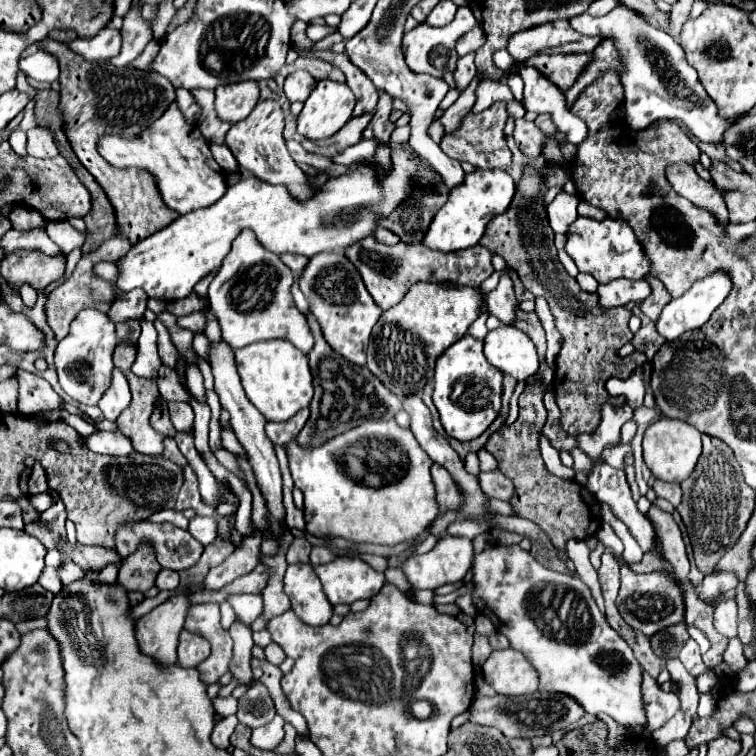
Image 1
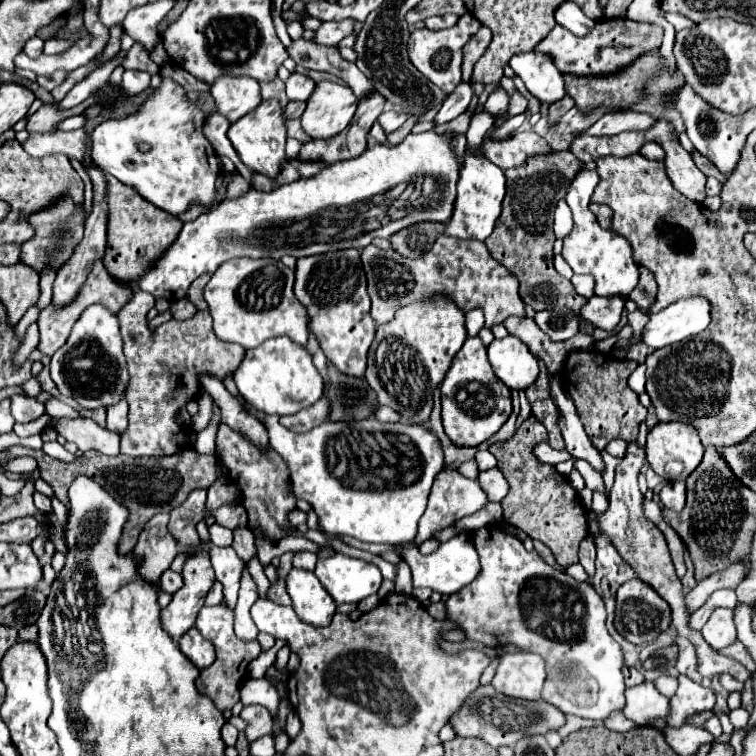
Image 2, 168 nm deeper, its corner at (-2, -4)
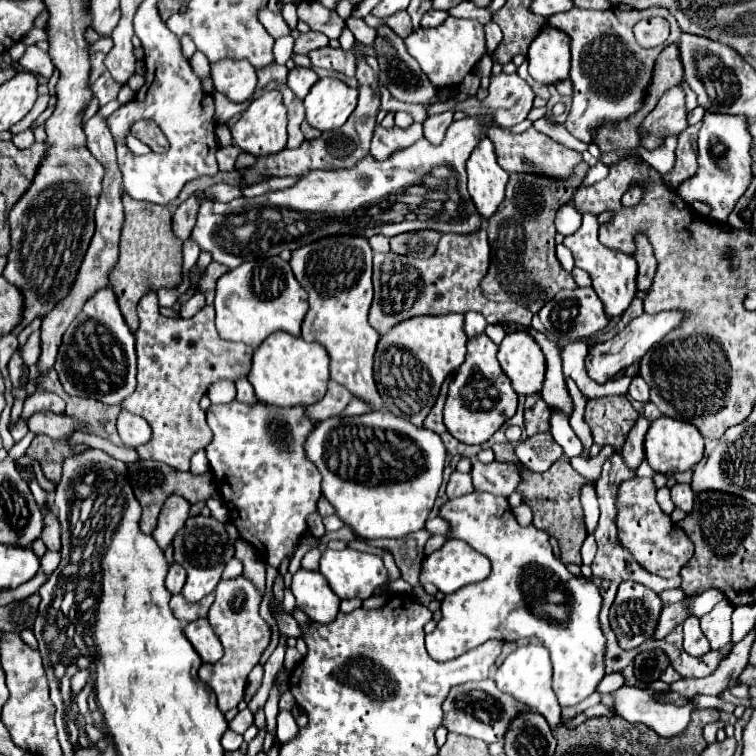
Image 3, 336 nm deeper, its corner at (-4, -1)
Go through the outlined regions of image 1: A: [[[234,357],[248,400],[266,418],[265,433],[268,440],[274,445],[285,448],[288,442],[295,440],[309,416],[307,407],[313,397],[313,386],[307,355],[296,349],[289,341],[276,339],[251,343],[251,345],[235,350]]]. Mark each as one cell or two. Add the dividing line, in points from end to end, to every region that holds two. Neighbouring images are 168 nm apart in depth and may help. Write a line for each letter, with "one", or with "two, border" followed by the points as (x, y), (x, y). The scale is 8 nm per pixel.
A: two, border (306, 408), (300, 408), (285, 420), (267, 422)

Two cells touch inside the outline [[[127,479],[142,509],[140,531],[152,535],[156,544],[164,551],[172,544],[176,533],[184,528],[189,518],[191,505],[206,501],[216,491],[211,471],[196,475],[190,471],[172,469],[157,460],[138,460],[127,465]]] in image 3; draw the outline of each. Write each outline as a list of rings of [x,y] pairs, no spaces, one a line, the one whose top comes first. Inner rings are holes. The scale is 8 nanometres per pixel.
[[[141,459],[138,462],[128,464],[127,479],[142,509],[139,521],[140,531],[147,535],[151,535],[155,530],[159,512],[168,497],[173,495],[182,496],[188,503],[193,505],[213,497],[213,493],[216,491],[214,477],[210,470],[204,474],[196,475],[190,471],[172,469],[171,466],[164,465],[164,462],[152,459]]]
[[[170,496],[162,505],[155,530],[151,533],[156,544],[164,551],[172,544],[176,533],[184,528],[191,504],[182,496]]]

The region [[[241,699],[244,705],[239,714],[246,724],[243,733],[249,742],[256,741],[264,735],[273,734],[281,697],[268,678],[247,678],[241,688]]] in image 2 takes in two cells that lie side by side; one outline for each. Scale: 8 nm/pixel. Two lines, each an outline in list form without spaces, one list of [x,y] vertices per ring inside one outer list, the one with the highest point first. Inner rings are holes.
[[[246,677],[242,684],[240,696],[240,701],[244,706],[253,704],[264,706],[272,718],[276,719],[281,697],[268,678],[250,679]]]
[[[257,704],[244,706],[239,716],[246,724],[243,733],[249,742],[256,741],[264,735],[273,734],[276,719],[272,718],[272,715],[264,706]]]

